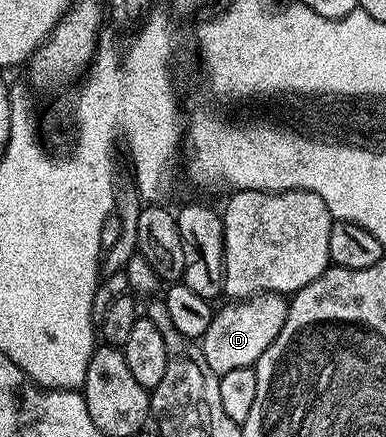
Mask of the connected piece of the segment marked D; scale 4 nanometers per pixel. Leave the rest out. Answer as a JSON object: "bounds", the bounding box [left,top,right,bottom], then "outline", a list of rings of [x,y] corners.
{"bounds":[200,293,288,375],"outline":[[[257,293],[249,297],[230,301],[227,307],[218,307],[214,313],[212,325],[208,325],[208,333],[204,333],[200,346],[204,353],[204,361],[218,375],[228,373],[228,369],[237,367],[253,367],[258,358],[276,341],[286,320],[288,299],[282,293]]]}

